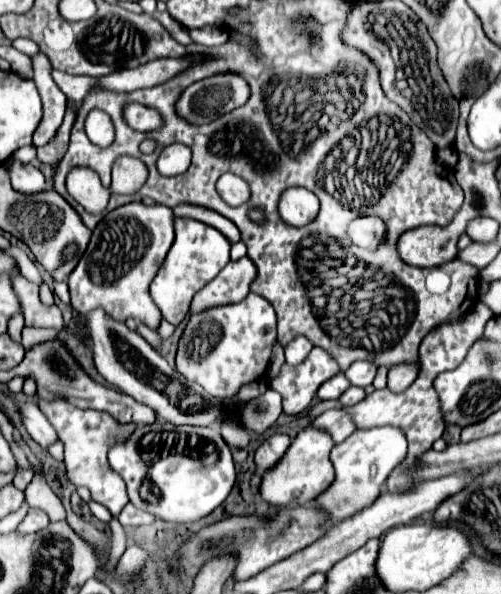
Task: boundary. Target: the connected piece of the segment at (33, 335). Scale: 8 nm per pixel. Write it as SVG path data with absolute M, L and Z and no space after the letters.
M25 326L23 328L23 348L25 350L29 350L29 348L33 348L35 344L41 344L41 342L49 342L49 340L53 340L57 336L57 332L55 330L49 330L49 328L29 328L29 326Z

